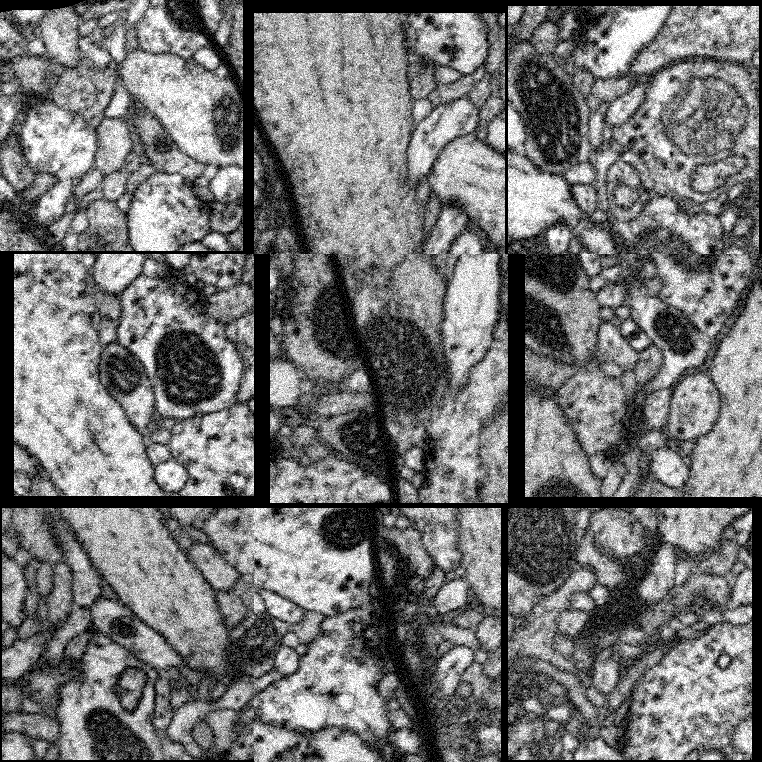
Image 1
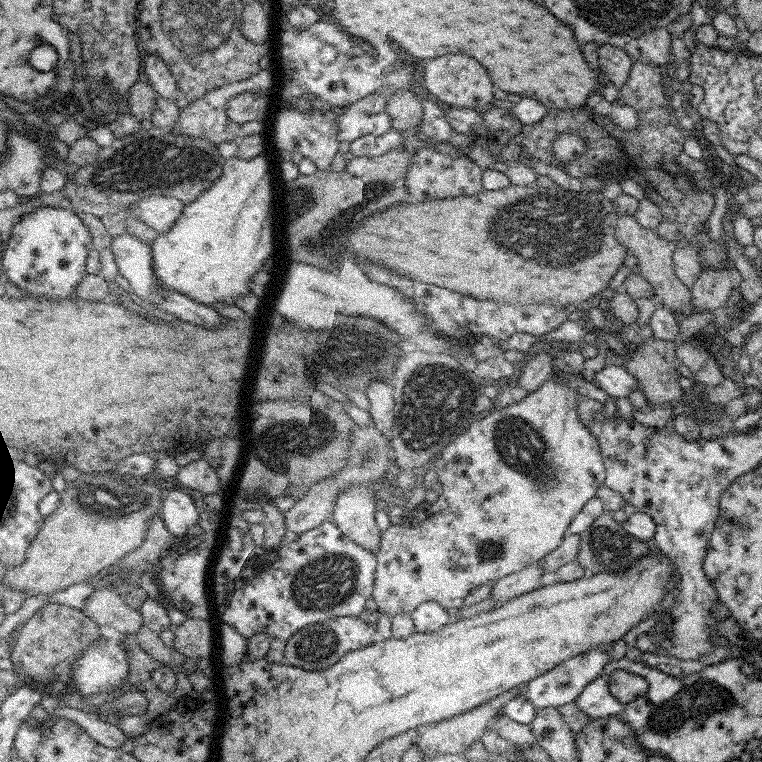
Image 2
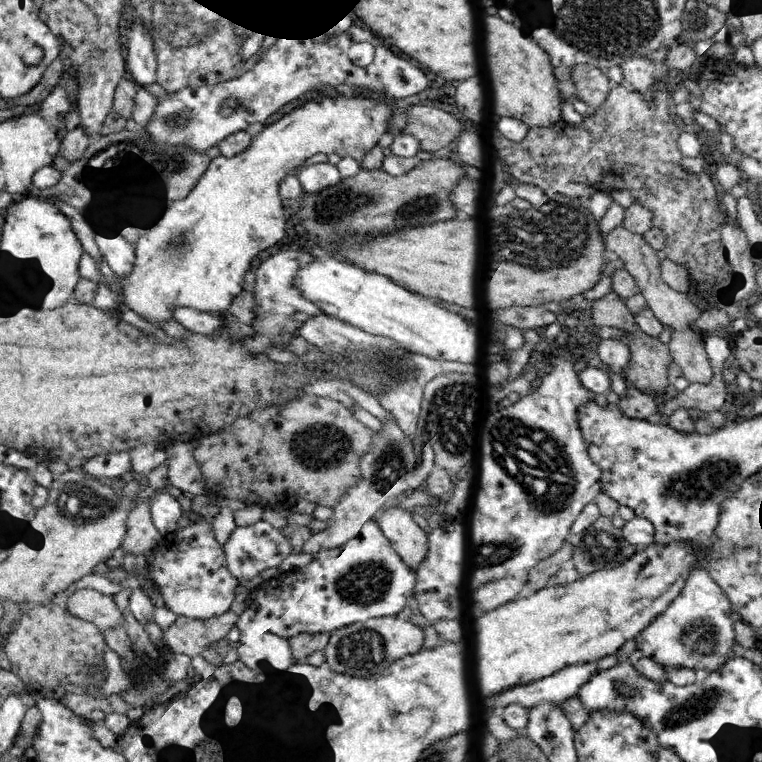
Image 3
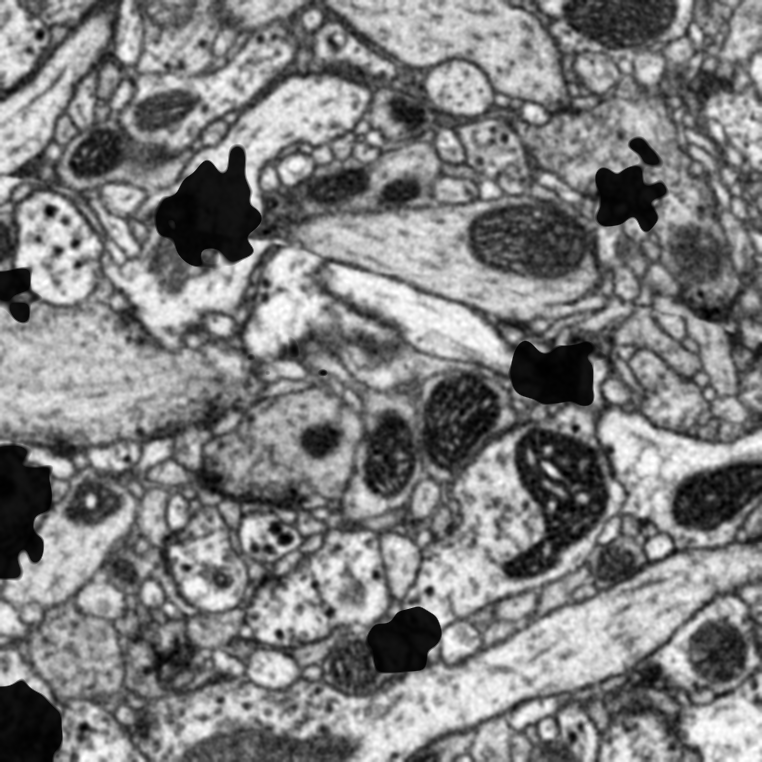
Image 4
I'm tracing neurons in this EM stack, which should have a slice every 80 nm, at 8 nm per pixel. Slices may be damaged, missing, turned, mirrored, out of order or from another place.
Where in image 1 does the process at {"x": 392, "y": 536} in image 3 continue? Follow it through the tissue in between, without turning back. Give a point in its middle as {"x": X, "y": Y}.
{"x": 276, "y": 384}

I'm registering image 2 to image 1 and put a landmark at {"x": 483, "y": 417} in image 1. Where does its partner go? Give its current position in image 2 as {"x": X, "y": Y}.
{"x": 417, "y": 279}

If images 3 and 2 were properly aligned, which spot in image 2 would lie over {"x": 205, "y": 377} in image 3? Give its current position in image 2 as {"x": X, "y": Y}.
{"x": 219, "y": 380}

